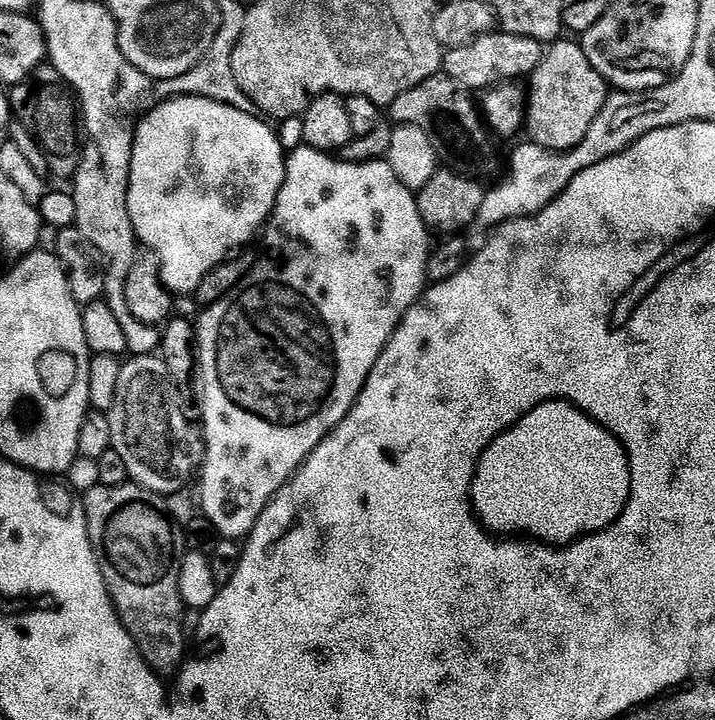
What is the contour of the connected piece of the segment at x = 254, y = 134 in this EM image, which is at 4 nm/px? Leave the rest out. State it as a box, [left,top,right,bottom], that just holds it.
[128,96,286,294]

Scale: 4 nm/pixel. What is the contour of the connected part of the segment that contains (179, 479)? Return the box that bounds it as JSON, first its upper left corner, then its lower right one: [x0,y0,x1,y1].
[108,355,204,494]

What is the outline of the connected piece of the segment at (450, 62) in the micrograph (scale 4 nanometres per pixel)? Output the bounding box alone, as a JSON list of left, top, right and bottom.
[442,30,545,94]

